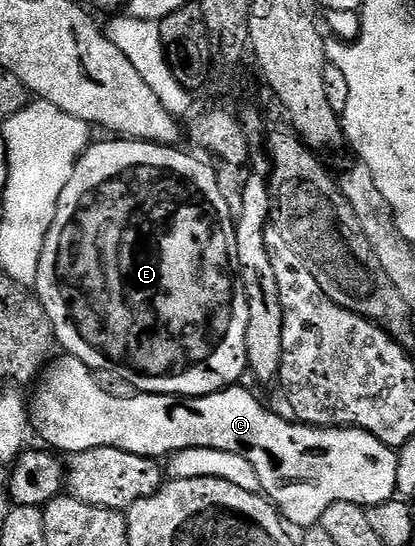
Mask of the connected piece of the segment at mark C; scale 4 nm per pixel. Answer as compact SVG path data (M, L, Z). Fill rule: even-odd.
M64 354L62 358L52 358L43 368L34 384L35 396L29 399L30 430L34 434L36 431L48 443L44 444L56 452L112 447L148 457L170 457L185 449L221 449L221 453L237 453L237 457L245 457L245 461L257 469L259 491L271 500L292 528L298 529L316 526L325 509L334 503L355 503L366 509L396 498L398 450L386 447L380 439L373 437L373 433L362 431L360 427L309 427L290 418L282 419L266 411L262 401L243 385L224 387L211 395L190 397L142 393L132 393L127 399L109 397L109 393L97 385L95 372L90 367L72 355Z

